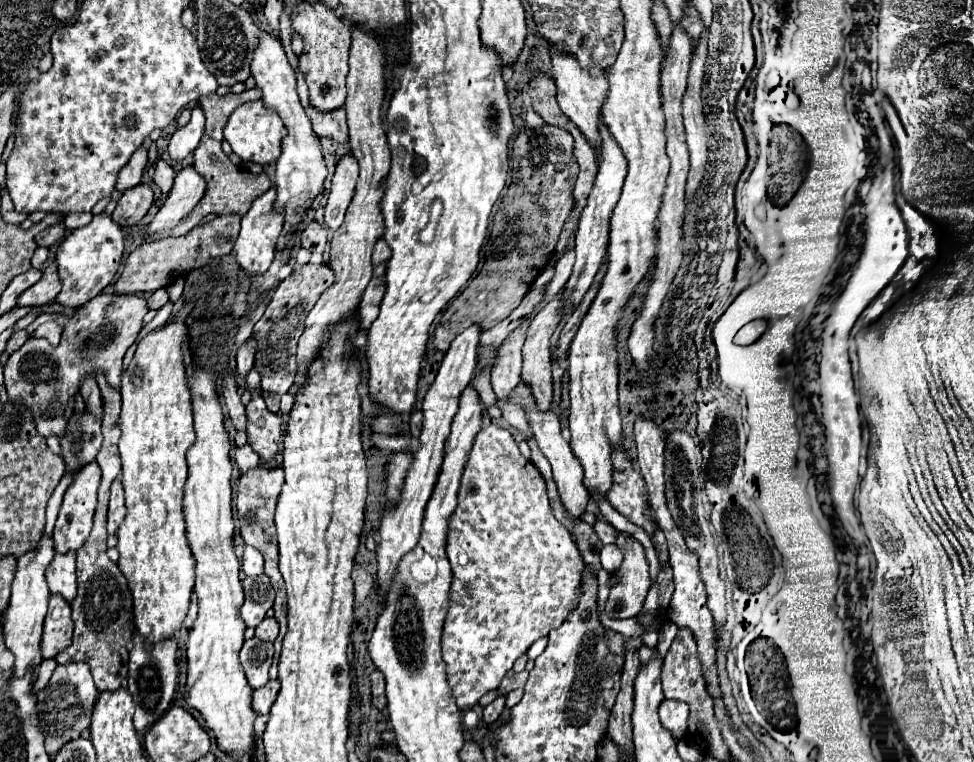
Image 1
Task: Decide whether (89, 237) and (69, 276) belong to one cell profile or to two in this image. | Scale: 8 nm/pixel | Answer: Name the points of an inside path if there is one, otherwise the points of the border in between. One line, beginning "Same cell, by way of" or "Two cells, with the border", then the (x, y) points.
Same cell, by way of (70, 277)

